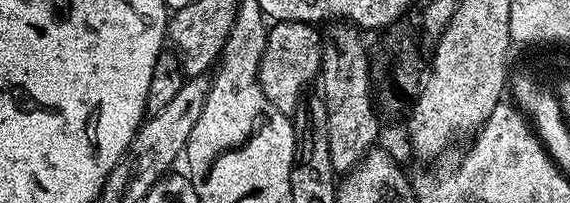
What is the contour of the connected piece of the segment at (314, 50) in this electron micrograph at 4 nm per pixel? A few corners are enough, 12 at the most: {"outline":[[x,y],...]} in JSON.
{"outline":[[279,20],[267,31],[258,81],[293,117],[322,66],[315,25]]}

